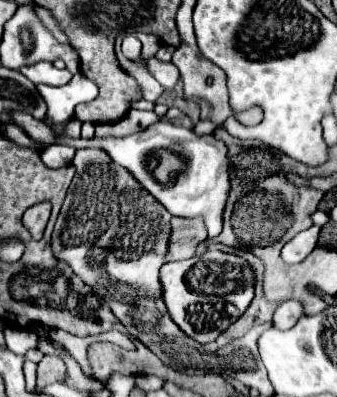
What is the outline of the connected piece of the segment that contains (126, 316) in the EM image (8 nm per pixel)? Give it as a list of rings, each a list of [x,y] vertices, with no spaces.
[[[97,148],[77,150],[75,154],[75,178],[55,222],[51,250],[53,256],[61,262],[67,262],[71,270],[93,288],[97,296],[101,296],[103,304],[111,308],[115,318],[127,328],[127,334],[143,342],[155,356],[163,360],[165,366],[171,366],[179,372],[207,372],[209,370],[209,354],[195,340],[187,338],[169,318],[159,284],[159,268],[163,264],[163,254],[169,240],[169,220],[171,214],[135,180],[133,174],[117,166],[107,152]]]

